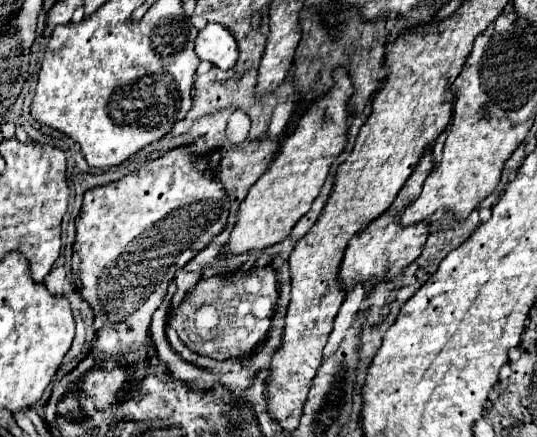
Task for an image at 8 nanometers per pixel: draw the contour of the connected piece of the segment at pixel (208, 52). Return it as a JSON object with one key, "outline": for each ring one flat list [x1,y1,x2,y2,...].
{"outline":[[208,24,198,32,196,54,200,60,212,62,220,70,230,70,238,60,238,44,228,28,220,24]]}

